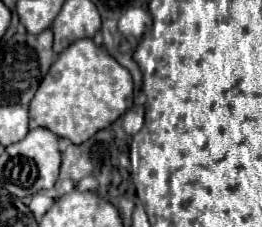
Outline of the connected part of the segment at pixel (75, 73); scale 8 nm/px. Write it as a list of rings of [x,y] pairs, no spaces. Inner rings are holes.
[[[80,38],[72,42],[62,54],[58,54],[56,62],[50,66],[48,74],[44,76],[38,92],[30,102],[30,128],[42,126],[54,132],[56,136],[68,138],[74,144],[82,144],[92,138],[98,130],[108,128],[114,120],[118,120],[128,108],[132,106],[132,76],[130,72],[120,66],[102,46],[96,46],[92,38]]]

